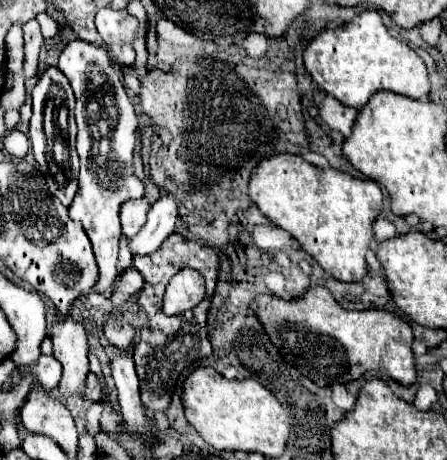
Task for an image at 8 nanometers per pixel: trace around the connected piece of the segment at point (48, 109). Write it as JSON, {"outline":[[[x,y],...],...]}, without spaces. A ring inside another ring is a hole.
{"outline":[[[46,67],[46,71],[38,77],[38,83],[32,91],[32,119],[30,119],[30,143],[32,153],[38,161],[40,173],[46,179],[46,185],[54,197],[62,201],[64,207],[72,205],[72,199],[78,191],[78,153],[76,153],[76,123],[72,119],[74,93],[66,79],[66,75],[58,67]],[[46,113],[50,113],[50,125],[54,129],[52,145],[48,145],[46,137]]]}

